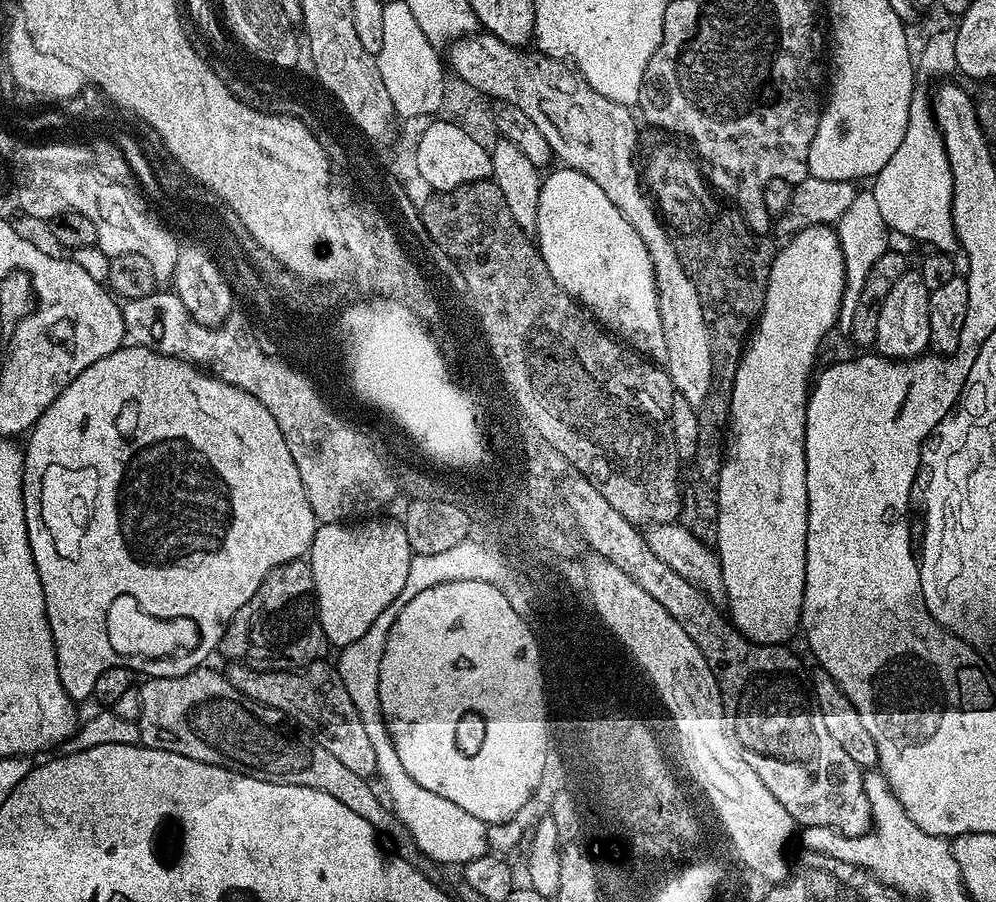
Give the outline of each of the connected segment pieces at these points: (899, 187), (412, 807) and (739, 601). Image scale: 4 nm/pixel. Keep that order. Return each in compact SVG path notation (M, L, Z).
M913 87L910 102L910 118L906 122L906 134L890 157L890 162L882 166L882 170L874 177L870 184L874 199L878 201L878 210L886 222L886 226L894 232L910 234L913 242L921 245L932 243L937 252L955 253L958 248L956 227L952 221L952 167L944 149L944 139L936 119L932 116L932 101L929 89Z
M461 544L459 548L450 552L439 552L437 555L415 554L410 562L410 574L406 574L406 586L402 586L402 594L378 618L374 618L374 626L358 638L358 642L350 642L339 649L338 669L342 682L345 683L346 693L357 707L362 722L365 723L367 737L370 738L370 746L374 746L376 755L376 776L384 783L388 791L387 803L396 814L396 819L401 820L406 830L414 838L414 842L420 847L425 857L436 861L437 865L457 864L463 866L474 862L474 858L482 858L489 855L488 825L483 824L474 814L466 814L462 806L454 806L447 798L441 798L439 794L433 794L425 790L406 774L406 766L398 759L398 750L394 750L394 742L388 733L388 725L384 722L384 715L380 709L380 671L382 670L382 654L386 650L388 631L394 626L396 615L422 590L430 590L439 584L446 582L458 582L457 576L462 576L462 582L486 582L496 578L501 579L505 573L504 560L500 556L487 552L484 548L474 544Z
M819 224L813 228L803 228L791 237L792 241L783 249L777 251L772 259L770 278L766 286L764 309L760 312L758 330L747 337L744 353L740 356L738 374L734 374L732 387L732 407L730 409L730 433L732 441L727 441L726 455L720 465L720 481L718 482L718 526L714 541L715 551L720 558L720 569L724 579L724 595L727 611L730 613L731 623L735 631L741 636L748 637L753 644L783 645L792 636L792 631L800 628L800 611L804 597L804 583L806 582L806 526L808 525L808 495L806 494L806 408L810 385L814 380L812 367L816 364L816 355L820 352L820 343L824 335L833 327L837 327L840 319L840 307L844 301L844 259L840 249L840 239L836 237L835 227Z

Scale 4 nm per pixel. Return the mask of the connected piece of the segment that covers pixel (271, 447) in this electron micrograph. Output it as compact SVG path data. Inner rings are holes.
M122 346L114 354L106 354L106 358L98 358L98 362L94 362L94 366L86 366L86 370L82 370L82 374L78 374L78 378L74 378L74 382L70 382L70 386L66 386L66 390L62 390L62 394L58 394L58 398L54 398L54 402L50 402L50 406L42 414L42 418L38 418L36 425L27 433L26 439L28 439L28 445L25 443L22 448L26 530L30 538L34 566L38 570L38 578L42 578L42 594L46 598L46 618L52 631L52 641L58 658L58 678L73 702L81 702L80 700L84 699L87 701L91 697L94 682L98 682L98 674L102 674L102 670L131 668L136 674L145 672L143 675L148 678L153 676L174 678L201 667L207 661L204 659L211 652L215 653L219 649L220 640L223 638L229 622L234 618L234 614L238 614L238 610L242 610L242 606L246 606L246 602L250 602L250 598L254 598L254 590L258 590L258 586L262 586L266 574L270 574L270 570L274 570L286 562L307 557L308 550L312 547L312 539L316 533L318 521L314 510L310 510L310 498L306 498L306 490L302 486L298 466L294 466L294 458L290 458L290 449L286 447L286 438L282 438L282 430L278 430L278 422L274 422L274 414L270 414L270 410L266 410L266 406L262 406L262 402L258 402L258 398L254 398L254 394L246 394L246 390L242 390L238 386L230 386L213 376L211 372L205 372L203 368L190 364L187 360L180 360L177 356L163 356L160 352L139 346ZM123 596L132 600L137 612L132 608L128 608L124 612L123 606L120 605L120 599ZM184 620L192 623L193 632L184 632Z

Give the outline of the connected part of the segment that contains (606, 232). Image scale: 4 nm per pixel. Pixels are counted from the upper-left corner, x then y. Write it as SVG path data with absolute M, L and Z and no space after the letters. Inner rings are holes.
M560 166L557 167L557 169L557 172L552 172L549 176L547 173L547 175L543 177L540 185L538 222L536 223L536 231L534 233L535 243L539 247L539 252L546 264L547 270L550 270L550 274L553 275L554 282L556 282L566 294L572 296L593 320L603 325L617 340L627 344L629 348L633 348L633 350L640 353L641 356L646 356L653 362L663 361L666 353L664 350L664 331L662 330L662 322L660 321L660 295L656 292L656 275L652 269L650 254L646 250L646 246L642 242L638 230L634 230L634 226L630 226L630 222L626 222L626 218L622 218L622 210L618 210L618 206L614 206L614 202L610 202L610 198L606 198L606 194L602 194L598 182L586 178L586 174L576 172L573 168Z

